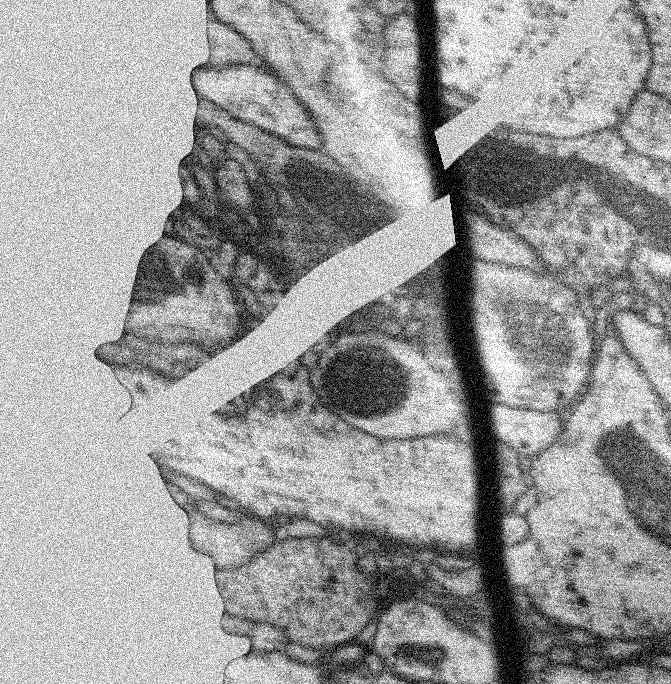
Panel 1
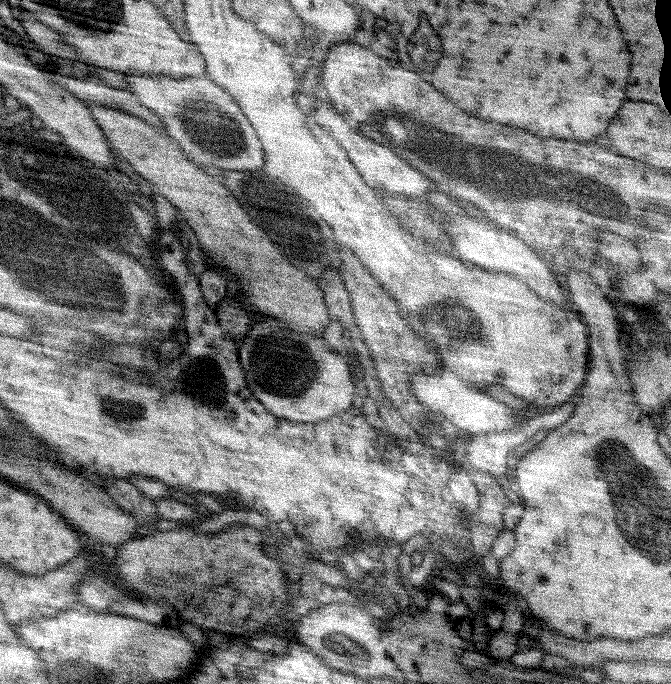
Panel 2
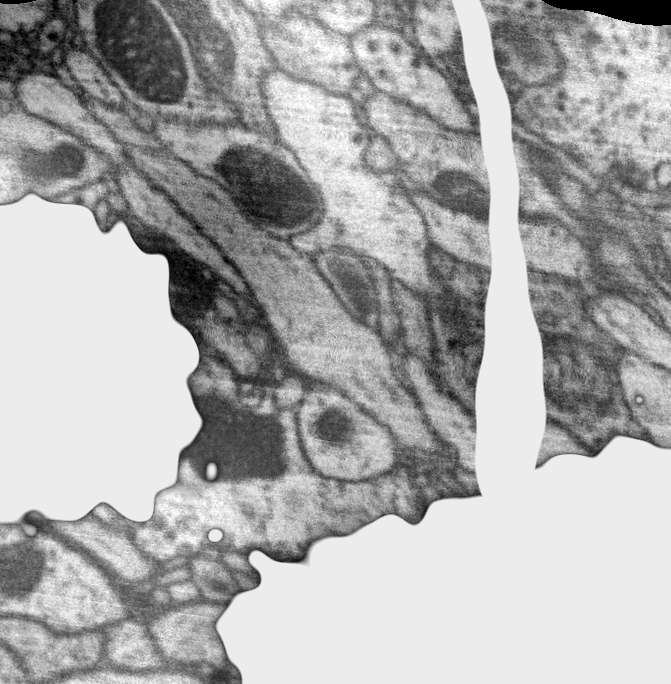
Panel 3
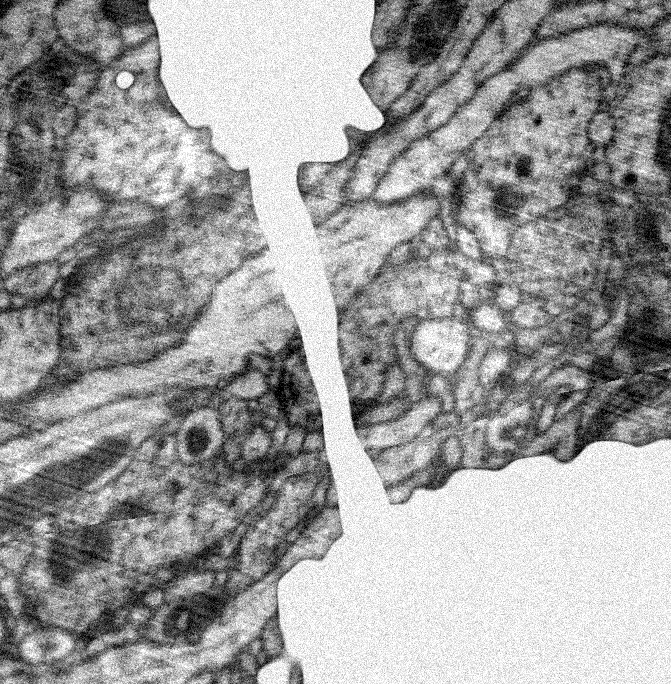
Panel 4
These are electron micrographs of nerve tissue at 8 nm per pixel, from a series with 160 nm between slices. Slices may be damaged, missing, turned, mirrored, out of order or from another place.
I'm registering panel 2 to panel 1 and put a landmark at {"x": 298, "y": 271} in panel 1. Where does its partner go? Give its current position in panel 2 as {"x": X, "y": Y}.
{"x": 261, "y": 292}

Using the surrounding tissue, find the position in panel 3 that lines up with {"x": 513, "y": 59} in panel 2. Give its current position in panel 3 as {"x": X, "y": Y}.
{"x": 624, "y": 118}

